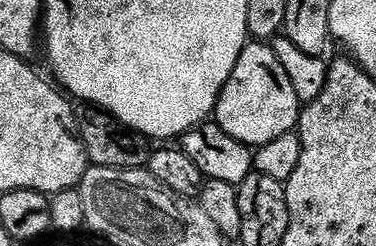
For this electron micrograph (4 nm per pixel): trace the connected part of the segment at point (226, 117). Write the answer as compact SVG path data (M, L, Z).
M250 41L240 53L228 81L214 106L213 118L228 137L236 137L243 145L257 149L284 137L298 126L300 104L288 73L280 66L273 46L266 41Z

